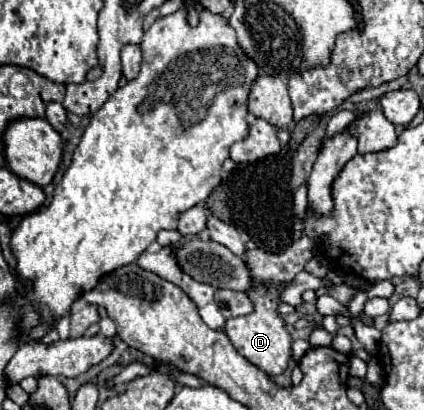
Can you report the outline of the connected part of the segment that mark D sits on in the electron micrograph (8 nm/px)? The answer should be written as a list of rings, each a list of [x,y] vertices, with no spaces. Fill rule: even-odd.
[[[303,235],[283,253],[267,253],[263,249],[249,249],[245,255],[245,263],[253,273],[253,287],[247,291],[247,295],[251,295],[255,311],[245,317],[229,319],[225,325],[225,333],[231,339],[233,347],[245,359],[249,363],[253,363],[255,367],[259,367],[261,371],[265,371],[267,375],[281,375],[287,369],[289,357],[291,357],[291,345],[293,345],[293,339],[287,333],[285,325],[277,313],[277,305],[279,305],[277,287],[281,281],[291,281],[299,271],[303,271],[307,259],[311,259],[315,255],[315,249],[317,247],[311,241],[311,237]]]

